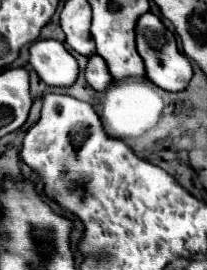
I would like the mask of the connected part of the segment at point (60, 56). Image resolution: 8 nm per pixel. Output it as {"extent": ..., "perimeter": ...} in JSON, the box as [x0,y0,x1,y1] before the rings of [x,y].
{"extent":[29,40,79,88],"perimeter":[[[37,40],[29,48],[29,64],[49,86],[67,88],[79,78],[79,64],[57,40]]]}

